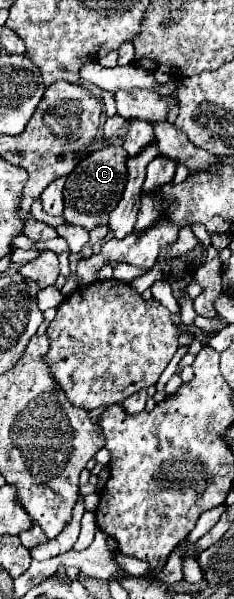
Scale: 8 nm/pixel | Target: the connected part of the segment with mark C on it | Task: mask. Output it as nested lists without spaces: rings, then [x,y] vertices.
[[[107,145],[91,155],[83,157],[77,165],[77,169],[67,177],[65,181],[65,221],[71,225],[79,225],[87,231],[95,227],[105,227],[109,209],[121,201],[121,193],[125,189],[127,181],[127,153],[123,147],[117,145]]]

